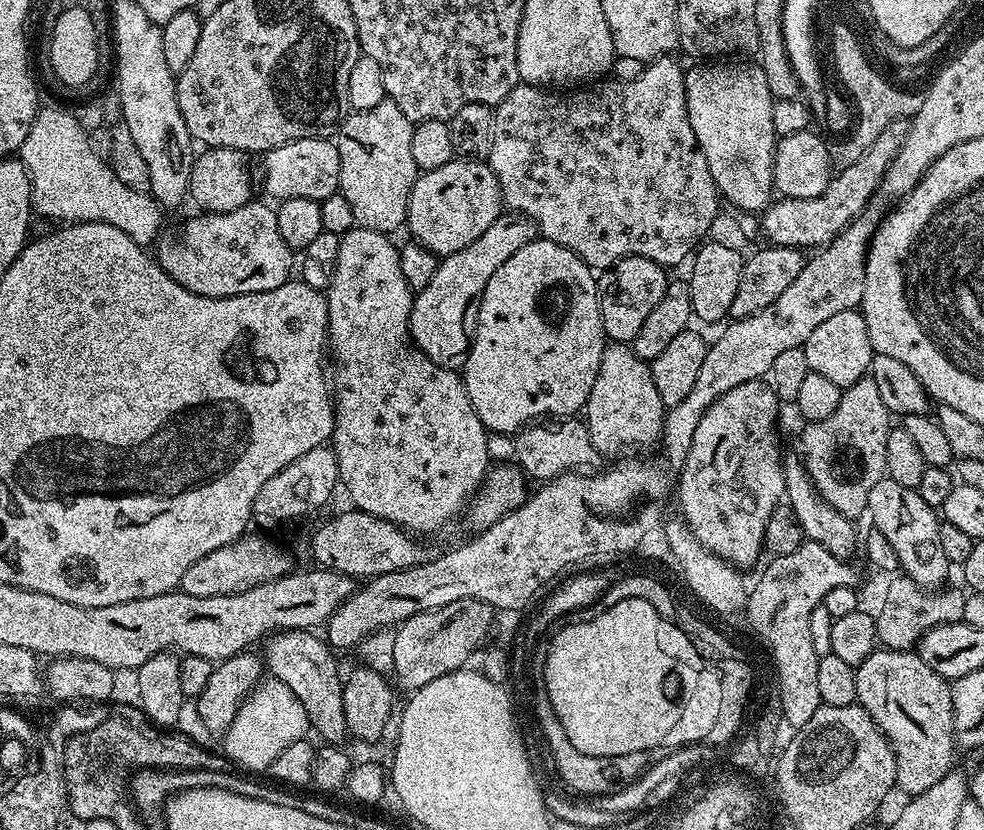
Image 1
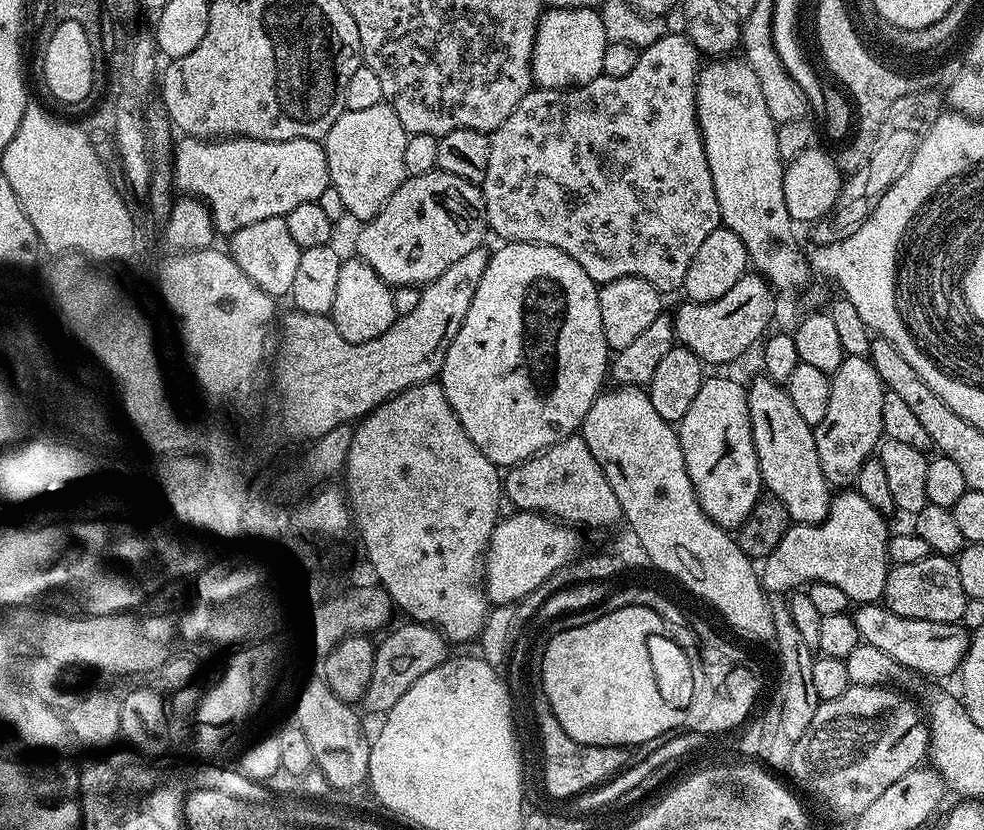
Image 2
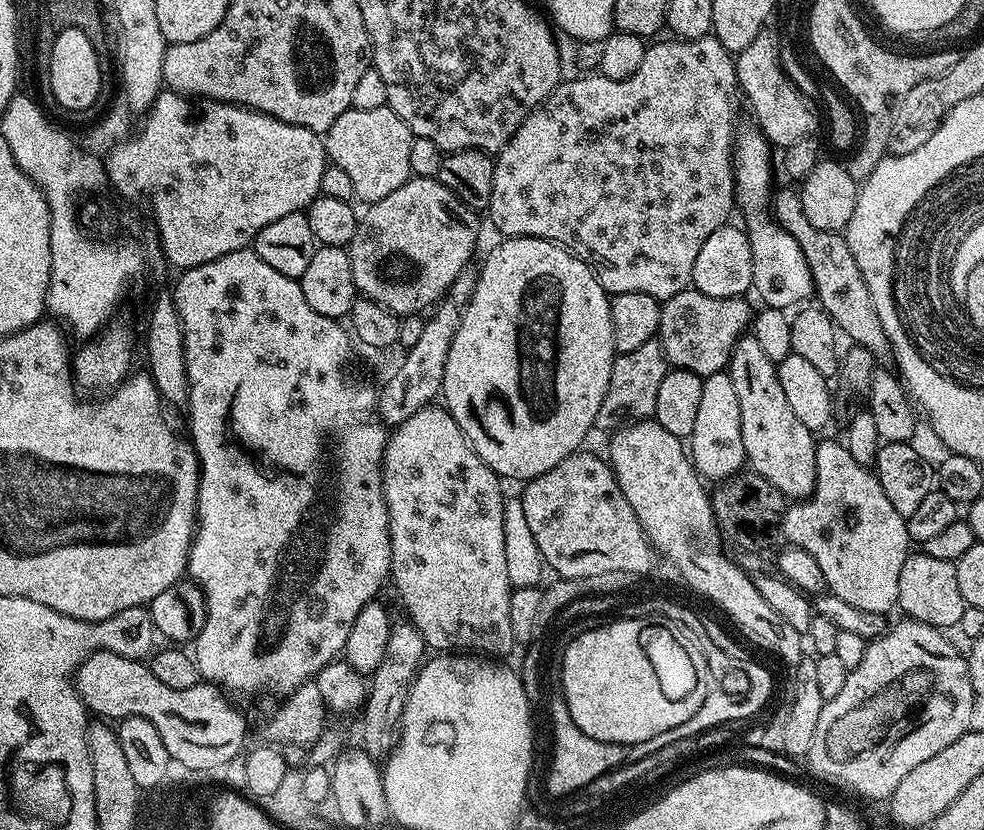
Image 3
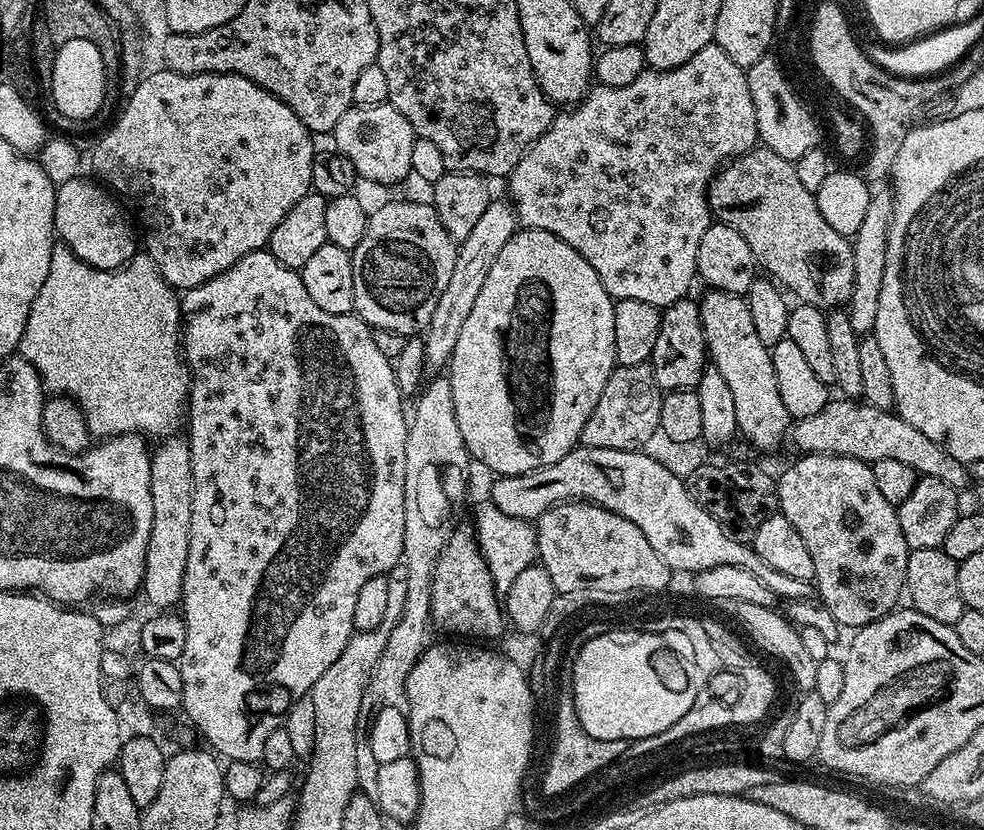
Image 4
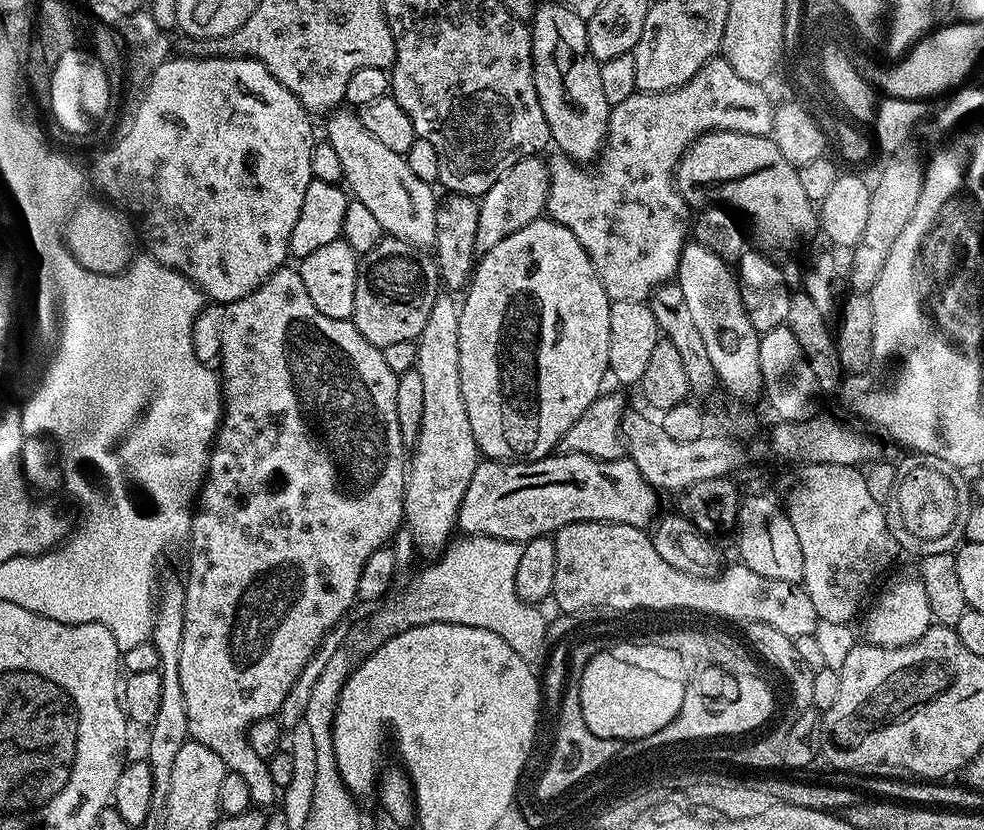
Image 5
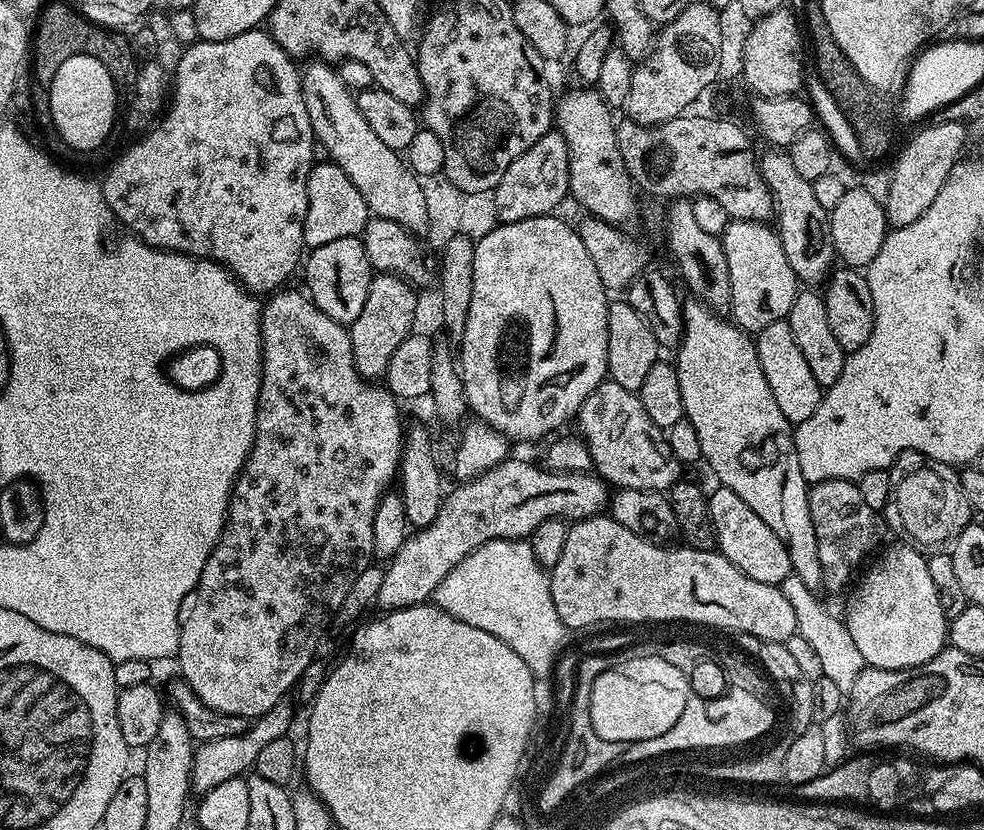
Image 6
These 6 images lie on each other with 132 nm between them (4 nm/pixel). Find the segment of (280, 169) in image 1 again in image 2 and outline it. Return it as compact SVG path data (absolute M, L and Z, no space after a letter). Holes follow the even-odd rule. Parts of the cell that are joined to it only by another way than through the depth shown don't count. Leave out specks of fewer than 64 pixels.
M187 134L179 137L181 140L175 144L170 152L172 161L172 179L175 187L181 193L189 196L199 196L201 200L207 204L208 209L212 212L212 223L215 231L228 232L227 234L235 234L238 230L242 230L242 226L250 226L250 222L260 222L262 218L274 218L275 216L285 217L290 210L294 210L294 206L302 206L302 202L314 202L319 200L320 195L329 186L328 163L326 162L326 154L324 146L318 140L255 140L250 136L226 136L223 138L201 138L199 136L190 136Z

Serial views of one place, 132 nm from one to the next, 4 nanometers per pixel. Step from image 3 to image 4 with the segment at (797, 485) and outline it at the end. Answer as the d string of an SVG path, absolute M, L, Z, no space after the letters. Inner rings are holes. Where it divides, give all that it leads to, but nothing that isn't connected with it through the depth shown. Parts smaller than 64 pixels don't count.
M715 290L705 291L704 297L699 297L698 303L700 305L700 321L704 330L704 341L708 347L708 354L710 357L711 367L718 370L718 374L722 374L722 378L726 378L726 382L730 382L730 390L734 393L734 407L736 416L738 418L738 432L741 437L745 436L750 443L756 448L776 448L780 443L785 443L786 437L790 432L790 417L786 410L786 405L782 403L782 394L778 394L778 377L774 375L774 362L772 361L772 353L769 345L762 342L762 338L758 338L758 334L754 330L754 322L750 318L750 306L744 296L735 296L729 292L718 292Z

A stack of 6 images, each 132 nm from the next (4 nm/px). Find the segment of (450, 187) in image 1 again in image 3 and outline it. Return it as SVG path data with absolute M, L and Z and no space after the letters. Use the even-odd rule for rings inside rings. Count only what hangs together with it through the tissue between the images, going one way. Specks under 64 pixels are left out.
M412 176L402 186L398 186L398 190L394 190L394 194L386 194L386 198L382 198L377 204L367 205L368 213L359 217L356 233L352 239L352 243L348 245L348 257L350 258L350 266L354 274L354 282L356 283L357 293L363 299L378 302L385 310L399 317L415 316L423 313L423 308L431 309L447 292L448 288L454 283L455 279L461 272L469 267L468 259L472 256L472 251L476 248L476 216L477 213L458 199L453 192L438 178L431 176Z

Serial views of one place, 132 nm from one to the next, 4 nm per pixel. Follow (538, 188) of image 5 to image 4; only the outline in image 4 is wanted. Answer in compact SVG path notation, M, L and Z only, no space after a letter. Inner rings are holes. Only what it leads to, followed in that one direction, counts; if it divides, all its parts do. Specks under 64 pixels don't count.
M496 198L486 208L482 217L478 218L477 225L470 230L469 237L459 243L449 283L442 290L442 295L438 298L437 305L434 306L432 318L422 334L426 346L426 364L431 369L432 367L443 369L451 361L454 346L458 342L458 335L462 332L462 325L466 322L467 315L471 313L471 307L474 306L483 283L486 282L490 267L517 228L515 208L509 201Z

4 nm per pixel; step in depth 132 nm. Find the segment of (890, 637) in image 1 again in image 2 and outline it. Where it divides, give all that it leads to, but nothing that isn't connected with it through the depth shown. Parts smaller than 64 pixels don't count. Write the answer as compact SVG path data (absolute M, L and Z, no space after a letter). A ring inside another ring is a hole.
M933 554L922 558L922 562L906 562L888 569L883 603L899 616L922 618L926 622L960 624L968 600L966 590L962 590L962 578L958 578L955 559Z

